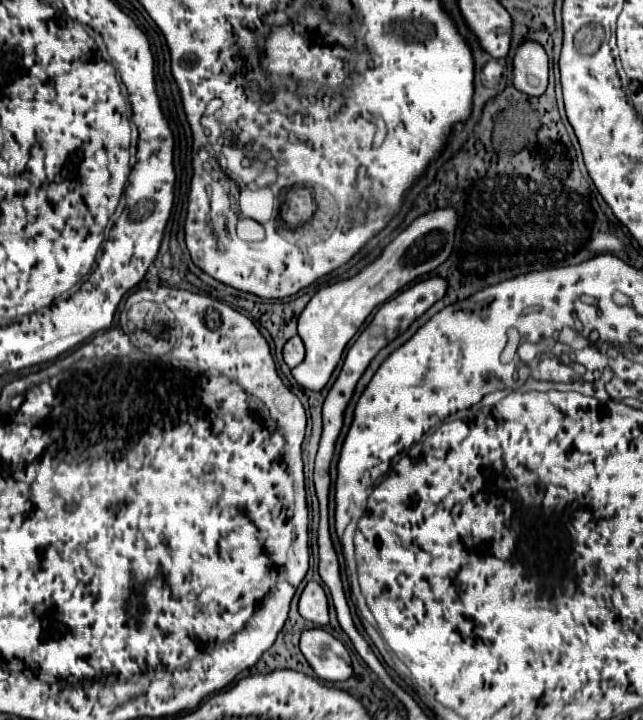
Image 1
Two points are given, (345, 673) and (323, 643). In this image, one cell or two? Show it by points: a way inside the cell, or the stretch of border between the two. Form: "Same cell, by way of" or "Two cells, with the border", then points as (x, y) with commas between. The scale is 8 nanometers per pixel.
Same cell, by way of (332, 662)

